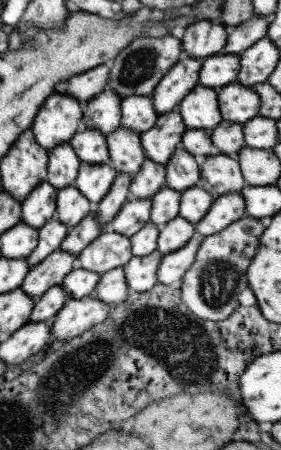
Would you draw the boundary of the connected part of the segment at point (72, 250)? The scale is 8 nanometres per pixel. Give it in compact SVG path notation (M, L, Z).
M93 206L90 213L86 217L83 217L83 220L79 221L75 227L67 230L58 250L71 255L79 255L102 231L104 230L99 227L99 223L97 223L94 217Z

